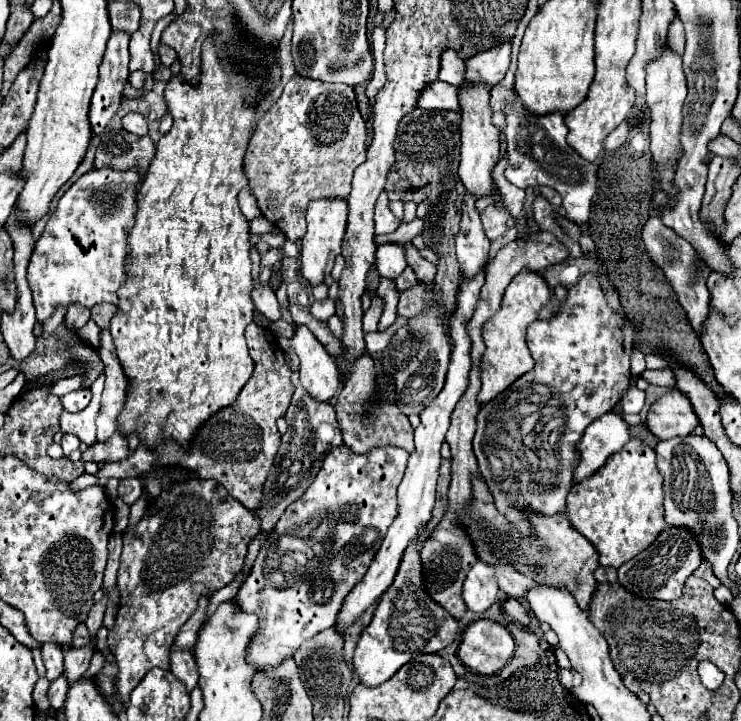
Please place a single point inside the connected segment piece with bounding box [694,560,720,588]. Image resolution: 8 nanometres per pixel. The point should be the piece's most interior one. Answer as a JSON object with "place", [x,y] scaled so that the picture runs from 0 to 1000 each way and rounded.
{"place":[950,791]}

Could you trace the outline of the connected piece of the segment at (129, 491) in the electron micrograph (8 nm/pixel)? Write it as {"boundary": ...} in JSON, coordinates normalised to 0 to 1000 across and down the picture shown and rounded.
{"boundary":[[[167,663],[159,671],[159,688],[170,696],[170,699],[181,699],[189,688],[192,688],[192,671],[186,663]]]}

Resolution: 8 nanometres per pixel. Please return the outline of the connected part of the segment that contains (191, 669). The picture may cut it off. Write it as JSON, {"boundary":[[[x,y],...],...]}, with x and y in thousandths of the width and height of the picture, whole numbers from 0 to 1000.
{"boundary":[[[232,896],[229,899],[229,932],[246,946],[251,949],[254,960],[262,957],[262,951],[267,949],[267,932],[265,932],[265,918],[256,902]]]}

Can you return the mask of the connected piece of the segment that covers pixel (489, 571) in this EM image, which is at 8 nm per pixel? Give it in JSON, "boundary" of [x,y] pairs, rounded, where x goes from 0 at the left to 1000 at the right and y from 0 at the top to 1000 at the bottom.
{"boundary":[[[642,779],[634,788],[634,793],[626,804],[623,832],[626,832],[629,843],[642,852],[656,849],[667,835],[675,832],[675,816],[669,810],[669,799],[667,799],[664,785]]]}

